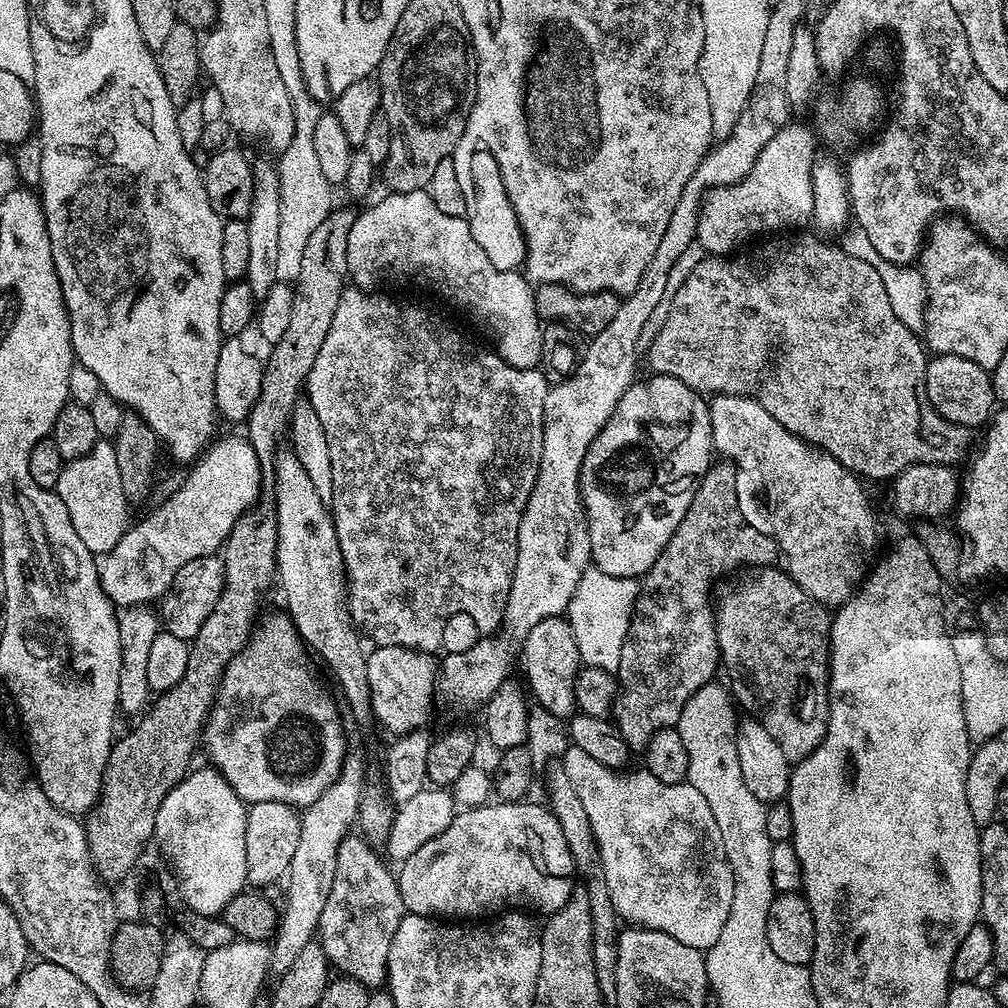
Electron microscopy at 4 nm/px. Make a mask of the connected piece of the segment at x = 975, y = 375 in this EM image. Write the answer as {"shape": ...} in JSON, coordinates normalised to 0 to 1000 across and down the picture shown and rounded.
{"shape":[[[929,351],[922,356],[919,367],[919,391],[927,407],[931,407],[935,415],[965,427],[971,426],[971,421],[976,423],[981,420],[986,409],[984,401],[989,400],[981,366],[962,359],[962,355],[954,355],[946,351],[938,353]]]}

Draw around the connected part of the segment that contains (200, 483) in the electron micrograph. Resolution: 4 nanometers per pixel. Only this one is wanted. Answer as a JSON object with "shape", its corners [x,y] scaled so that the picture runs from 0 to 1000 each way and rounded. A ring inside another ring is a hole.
{"shape":[[[241,432],[220,433],[186,465],[187,473],[180,478],[179,485],[164,500],[157,501],[144,516],[136,520],[134,517],[123,527],[117,542],[113,542],[113,546],[106,548],[98,557],[99,580],[111,594],[112,600],[124,604],[147,601],[158,596],[167,588],[167,582],[173,577],[177,565],[185,562],[185,558],[217,549],[221,545],[228,526],[232,526],[232,518],[236,518],[242,507],[258,495],[258,455],[256,450],[252,450],[252,442],[248,442]]]}

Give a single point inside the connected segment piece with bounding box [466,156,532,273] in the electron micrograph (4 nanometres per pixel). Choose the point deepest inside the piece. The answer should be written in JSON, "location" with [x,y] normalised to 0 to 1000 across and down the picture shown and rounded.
{"location":[493,225]}

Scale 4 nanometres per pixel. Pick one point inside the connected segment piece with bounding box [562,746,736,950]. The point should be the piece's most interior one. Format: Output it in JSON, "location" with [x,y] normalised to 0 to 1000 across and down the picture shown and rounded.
{"location":[661,858]}

